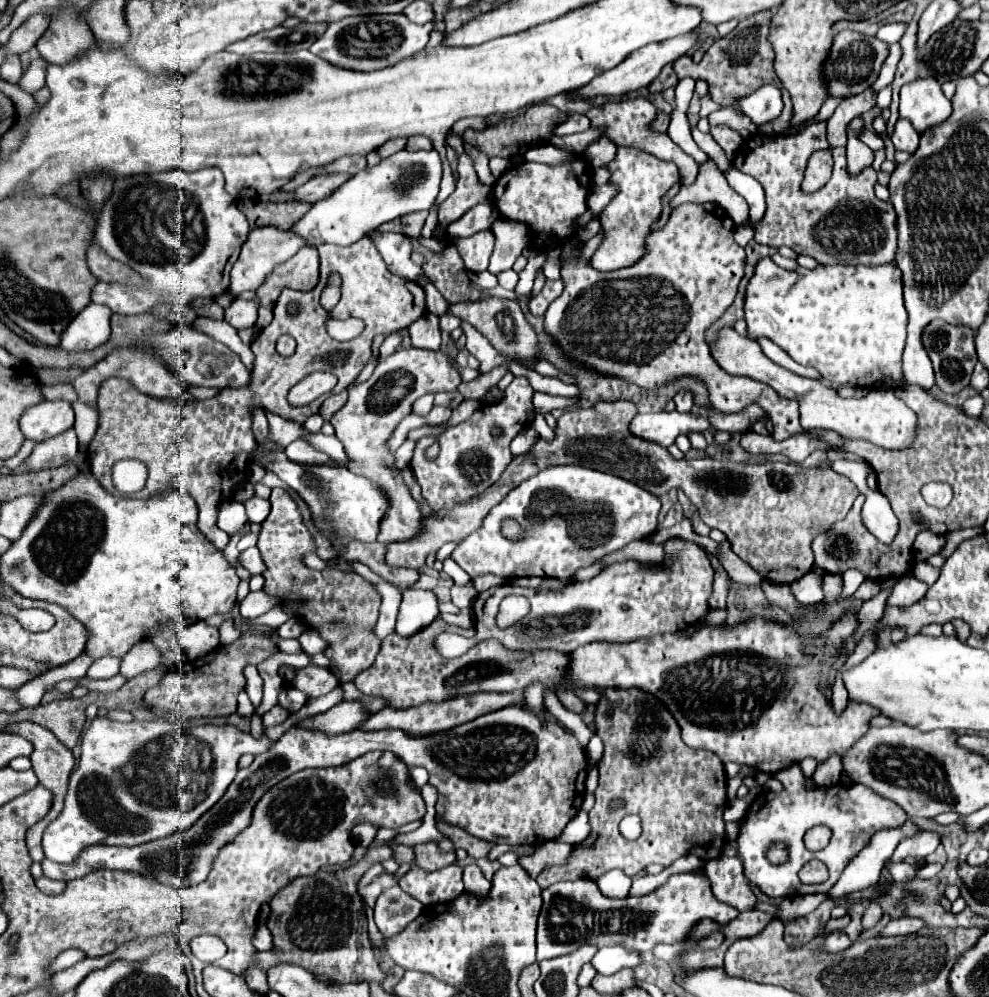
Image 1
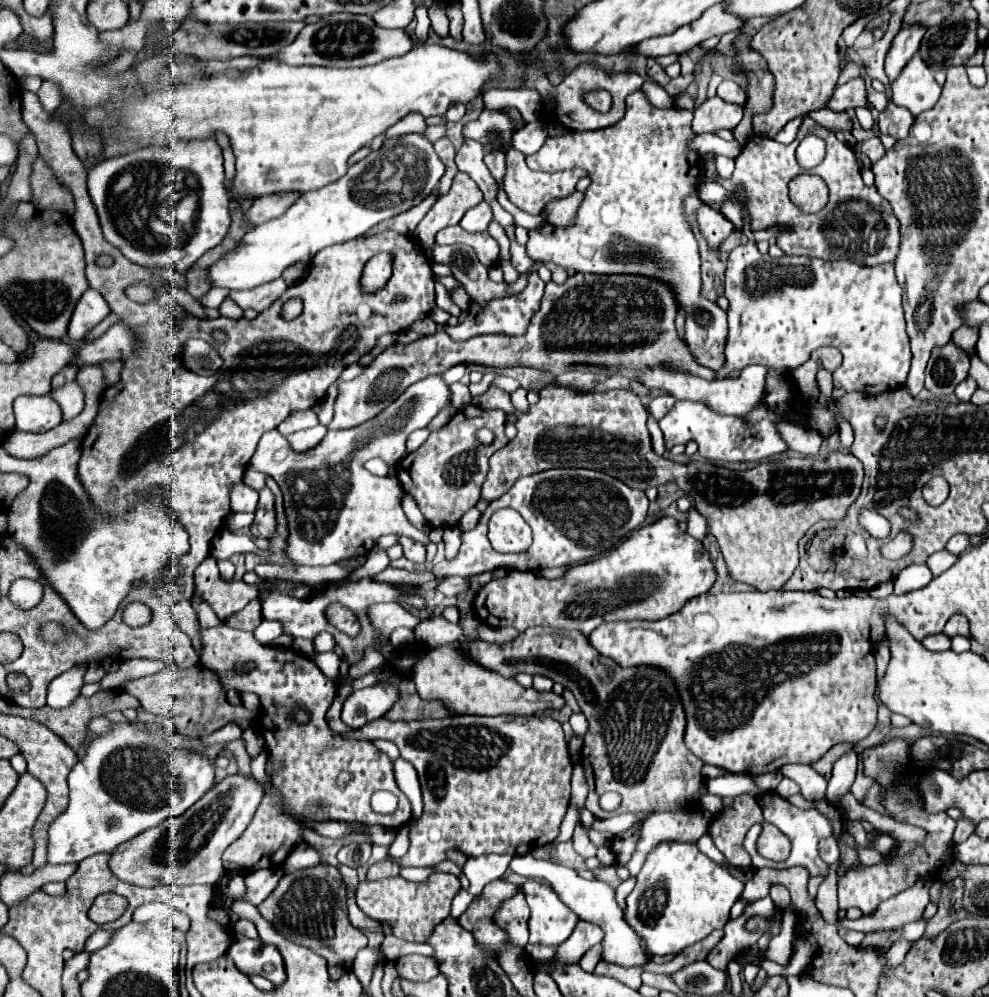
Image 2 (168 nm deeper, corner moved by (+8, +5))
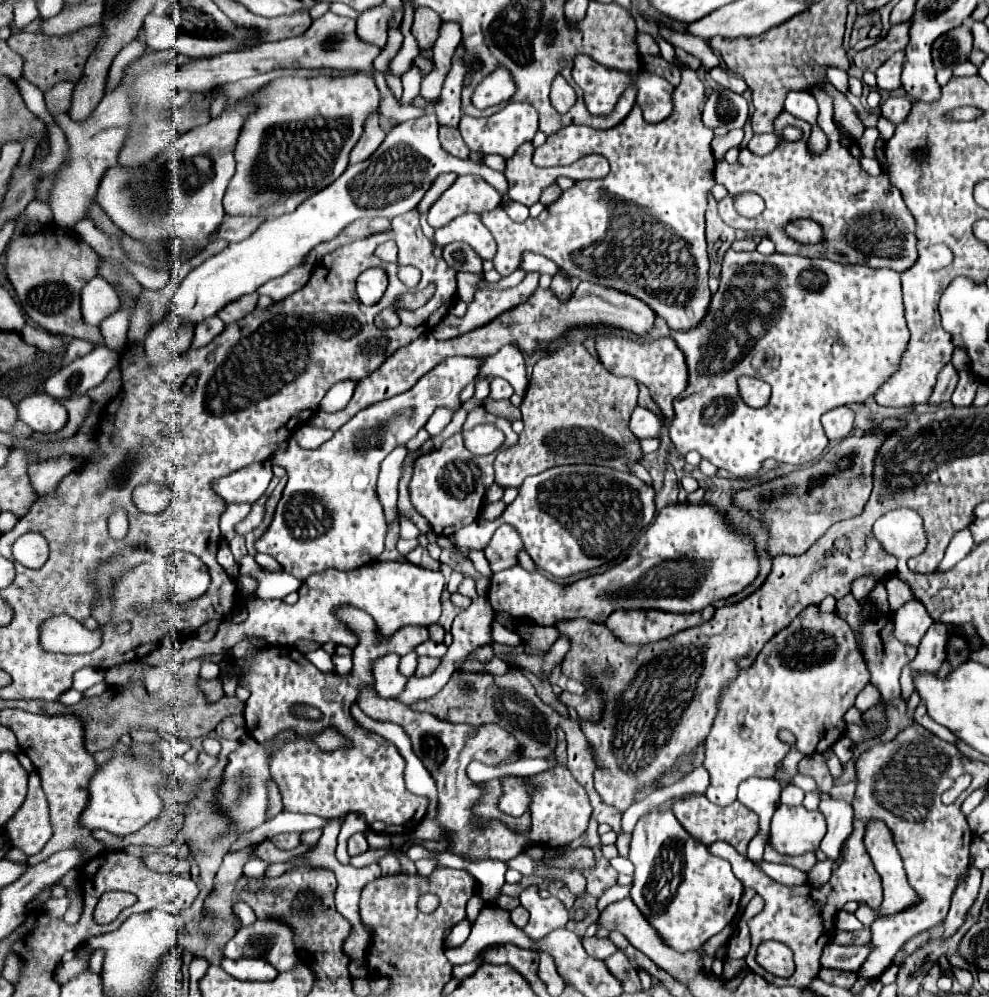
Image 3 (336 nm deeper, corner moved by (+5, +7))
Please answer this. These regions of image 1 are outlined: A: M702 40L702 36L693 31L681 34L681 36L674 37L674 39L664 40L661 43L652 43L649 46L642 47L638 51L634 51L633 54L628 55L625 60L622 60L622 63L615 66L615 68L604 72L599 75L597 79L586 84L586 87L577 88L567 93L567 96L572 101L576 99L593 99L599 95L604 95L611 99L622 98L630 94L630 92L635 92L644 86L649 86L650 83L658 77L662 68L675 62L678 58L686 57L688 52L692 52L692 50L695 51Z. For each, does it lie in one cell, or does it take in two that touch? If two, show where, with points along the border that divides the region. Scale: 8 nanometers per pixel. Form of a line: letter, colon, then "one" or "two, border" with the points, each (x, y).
A: one

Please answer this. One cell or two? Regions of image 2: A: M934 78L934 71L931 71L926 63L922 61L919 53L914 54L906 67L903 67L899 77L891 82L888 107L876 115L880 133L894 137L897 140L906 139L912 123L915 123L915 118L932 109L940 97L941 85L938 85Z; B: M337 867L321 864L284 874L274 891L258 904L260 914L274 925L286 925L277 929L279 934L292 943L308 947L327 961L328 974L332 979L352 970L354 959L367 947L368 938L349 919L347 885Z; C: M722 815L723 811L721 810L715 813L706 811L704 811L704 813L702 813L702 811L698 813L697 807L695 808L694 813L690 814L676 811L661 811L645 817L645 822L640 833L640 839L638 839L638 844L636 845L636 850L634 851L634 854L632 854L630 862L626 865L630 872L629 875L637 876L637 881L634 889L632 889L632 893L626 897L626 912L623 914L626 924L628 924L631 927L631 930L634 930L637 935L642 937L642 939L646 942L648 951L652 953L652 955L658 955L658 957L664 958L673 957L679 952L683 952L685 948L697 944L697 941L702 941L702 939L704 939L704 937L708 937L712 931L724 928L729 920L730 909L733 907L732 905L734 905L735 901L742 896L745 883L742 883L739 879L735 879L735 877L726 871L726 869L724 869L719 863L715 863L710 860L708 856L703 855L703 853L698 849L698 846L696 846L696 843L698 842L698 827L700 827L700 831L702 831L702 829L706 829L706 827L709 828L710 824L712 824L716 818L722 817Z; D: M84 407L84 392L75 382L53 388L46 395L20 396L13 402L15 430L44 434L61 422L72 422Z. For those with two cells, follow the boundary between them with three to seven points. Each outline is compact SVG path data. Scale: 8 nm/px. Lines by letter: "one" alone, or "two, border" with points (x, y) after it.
A: two, border (890, 98), (895, 104), (903, 106), (914, 118)
B: one
C: two, border (695, 843), (673, 841), (659, 843), (647, 855), (637, 876)
D: two, border (49, 393), (59, 407), (63, 421)

